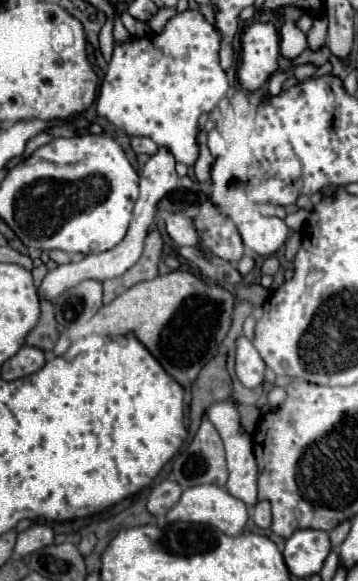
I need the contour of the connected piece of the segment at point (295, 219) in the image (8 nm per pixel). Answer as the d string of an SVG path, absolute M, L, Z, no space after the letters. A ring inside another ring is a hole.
M298 209L296 213L292 213L292 215L286 217L286 225L288 225L292 231L300 231L300 229L302 229L302 223L304 223L306 219L308 219L308 211Z

